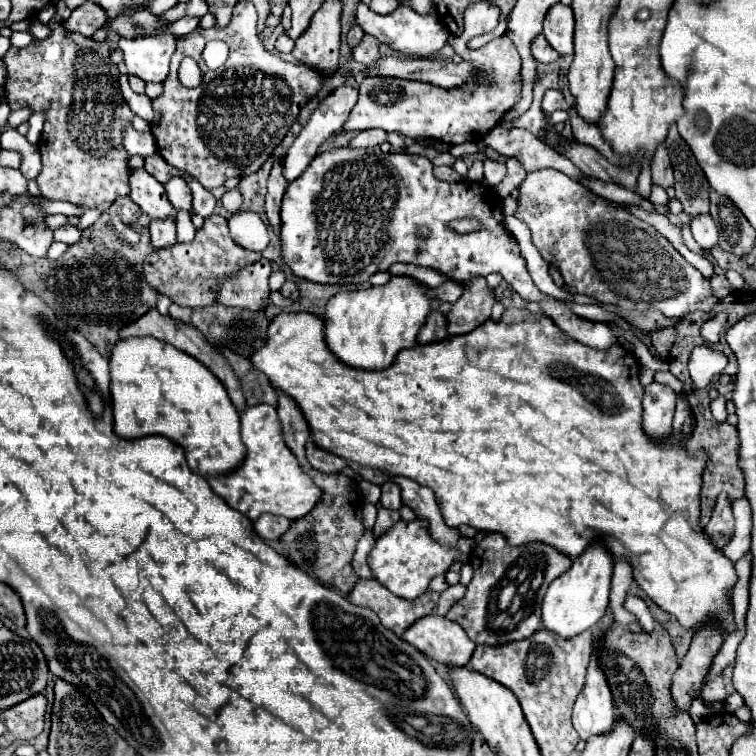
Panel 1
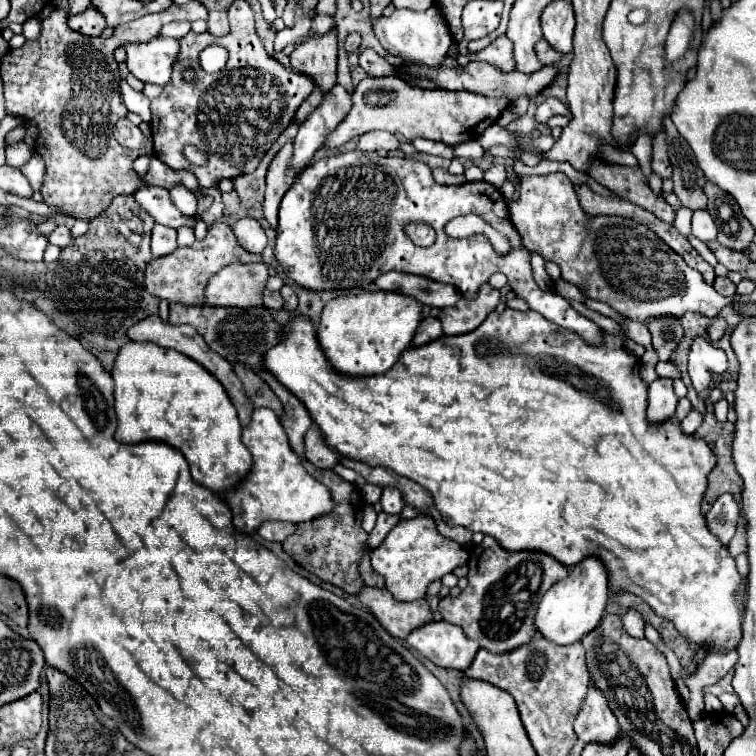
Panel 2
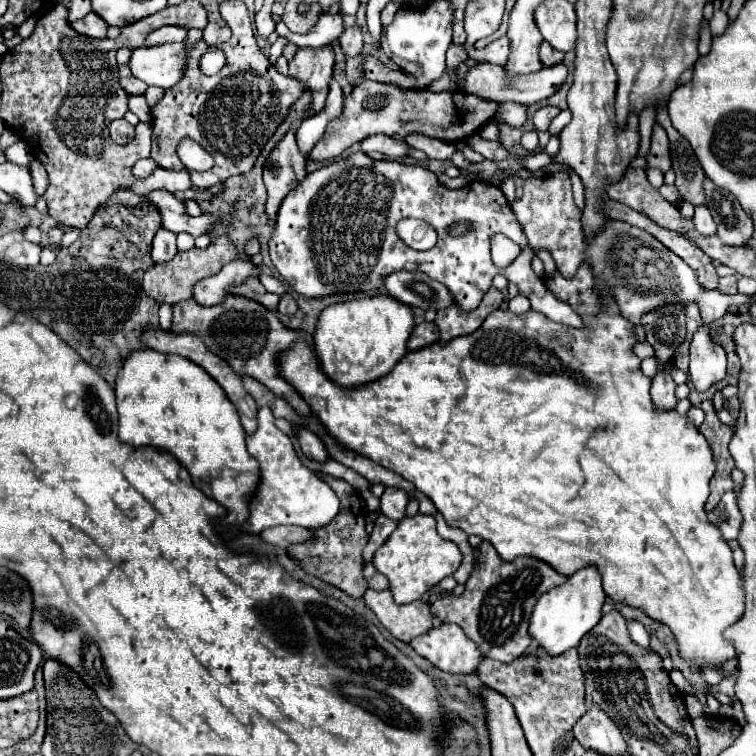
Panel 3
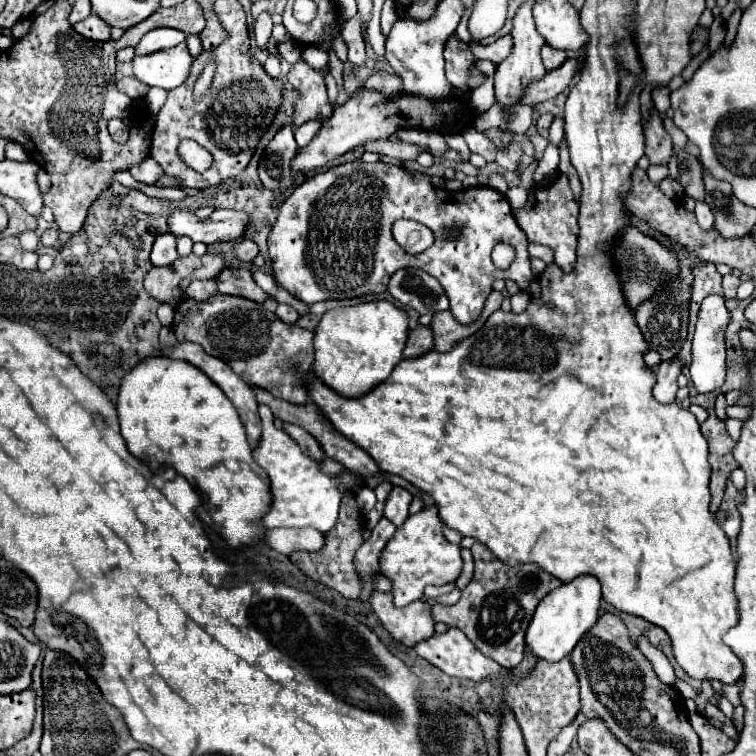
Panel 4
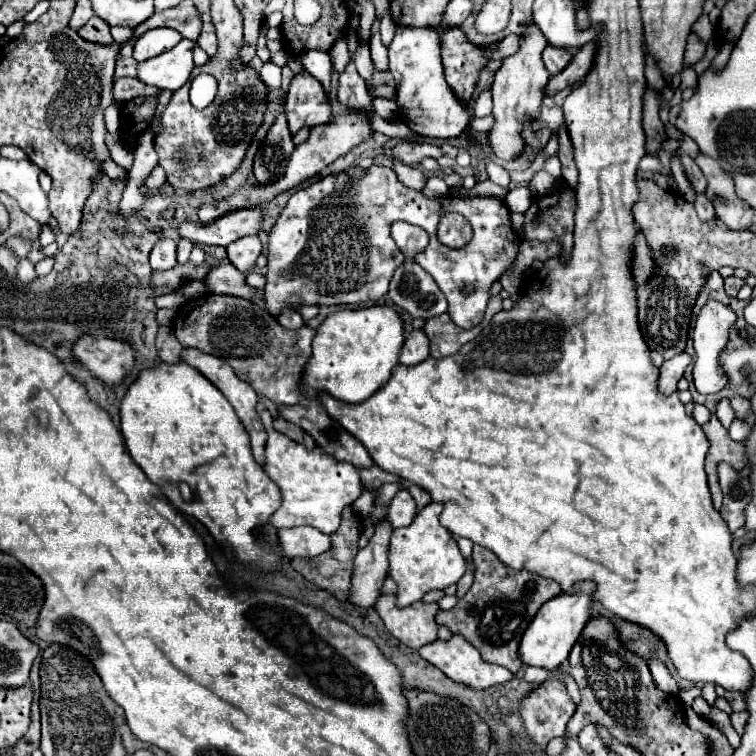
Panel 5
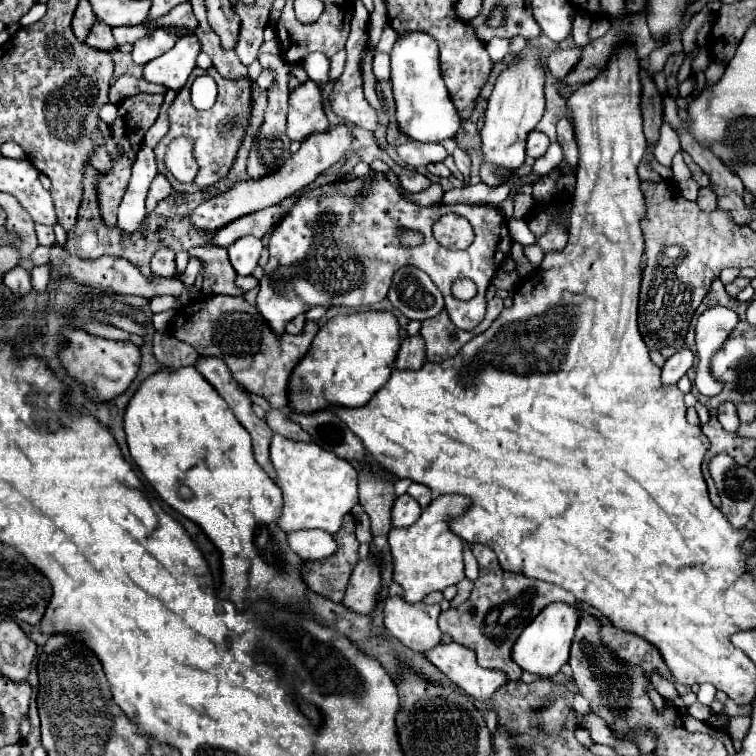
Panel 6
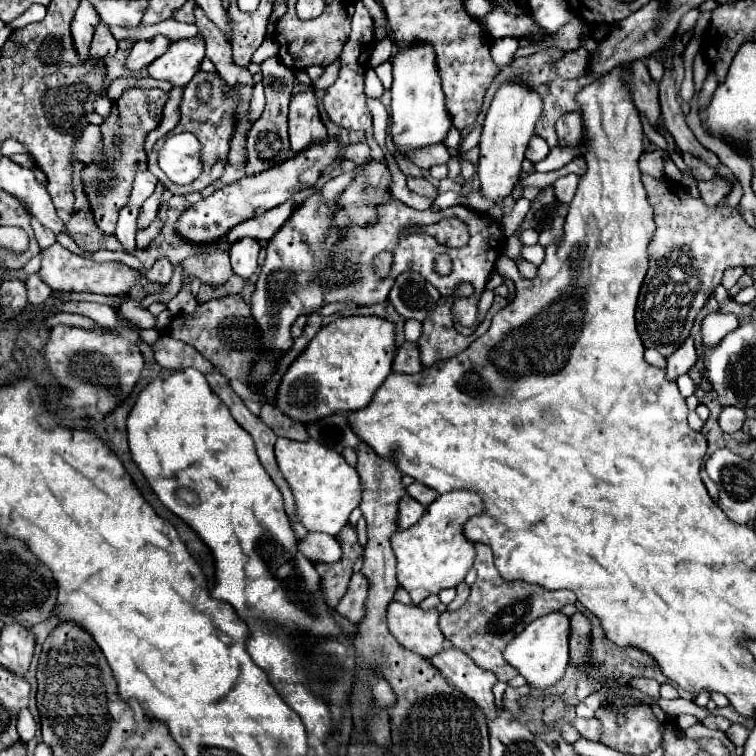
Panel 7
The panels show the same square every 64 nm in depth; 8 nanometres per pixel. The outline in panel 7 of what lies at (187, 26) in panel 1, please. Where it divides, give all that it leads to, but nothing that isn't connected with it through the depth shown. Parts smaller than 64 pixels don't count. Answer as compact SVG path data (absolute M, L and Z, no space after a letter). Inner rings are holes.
M162 34L154 36L152 40L140 40L140 42L136 42L134 48L128 54L128 60L126 60L128 68L130 70L138 70L138 68L148 66L156 58L160 58L170 48L170 44L172 42L166 36L162 36Z

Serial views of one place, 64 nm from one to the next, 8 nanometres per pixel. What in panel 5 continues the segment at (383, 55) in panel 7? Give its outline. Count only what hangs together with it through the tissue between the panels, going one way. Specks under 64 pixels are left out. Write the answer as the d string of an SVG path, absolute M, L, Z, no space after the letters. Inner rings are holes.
M386 12L384 16L382 16L382 24L380 24L380 34L382 34L382 42L388 46L390 44L390 40L394 38L394 28L396 28L396 24L392 22L392 16L390 16L390 12Z

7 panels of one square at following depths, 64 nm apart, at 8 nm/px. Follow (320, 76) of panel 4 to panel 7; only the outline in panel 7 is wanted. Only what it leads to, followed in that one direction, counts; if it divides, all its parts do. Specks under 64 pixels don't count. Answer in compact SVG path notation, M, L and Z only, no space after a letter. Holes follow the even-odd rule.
M312 86L292 96L288 132L290 132L290 144L294 152L300 152L312 142L326 138L326 126L320 118Z

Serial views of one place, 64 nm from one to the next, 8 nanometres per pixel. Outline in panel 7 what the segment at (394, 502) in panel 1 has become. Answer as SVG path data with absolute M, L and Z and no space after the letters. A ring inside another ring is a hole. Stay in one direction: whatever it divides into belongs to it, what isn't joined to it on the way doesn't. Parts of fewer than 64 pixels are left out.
M404 496L404 500L400 500L400 516L398 516L398 528L410 528L412 524L416 524L420 520L420 516L424 514L424 508L420 502L416 502L412 496Z

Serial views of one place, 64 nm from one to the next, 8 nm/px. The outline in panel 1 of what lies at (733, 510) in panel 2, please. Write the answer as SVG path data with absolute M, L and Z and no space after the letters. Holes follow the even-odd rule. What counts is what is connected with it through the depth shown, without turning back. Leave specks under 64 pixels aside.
M722 494L716 502L716 508L712 512L712 518L706 526L706 534L712 540L712 544L716 548L724 548L732 536L734 536L734 516L732 516L732 504L728 502L728 498Z

